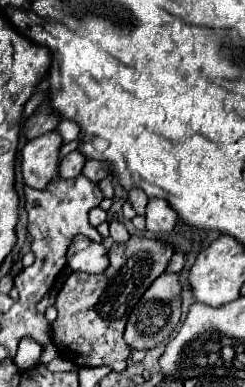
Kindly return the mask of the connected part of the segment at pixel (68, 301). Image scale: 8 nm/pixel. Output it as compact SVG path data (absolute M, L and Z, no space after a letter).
M139 235L129 237L125 243L115 243L109 251L111 267L101 275L71 273L57 295L55 309L57 319L53 327L53 343L59 355L77 367L99 367L109 365L113 371L125 371L131 347L123 341L125 323L133 305L145 293L145 289L167 269L173 247L165 247L159 239L145 239Z

